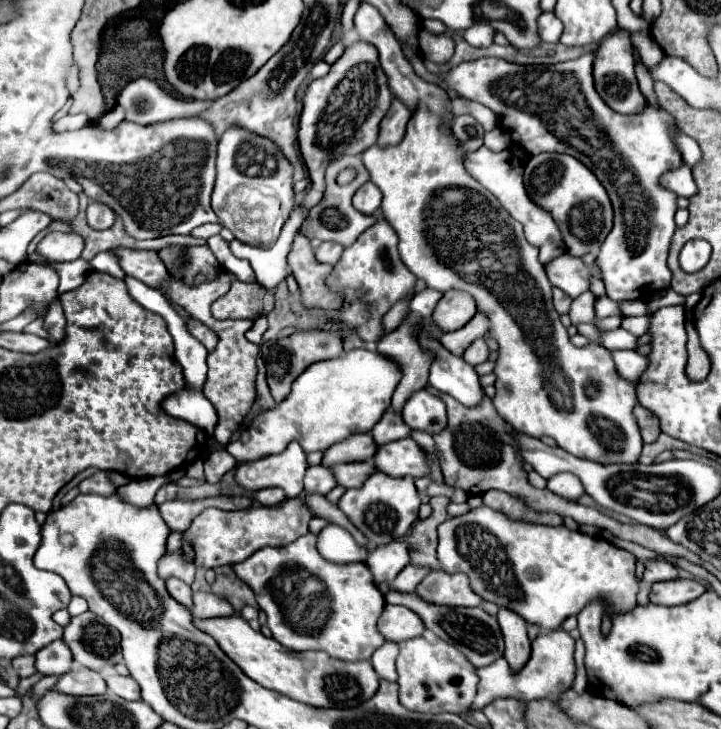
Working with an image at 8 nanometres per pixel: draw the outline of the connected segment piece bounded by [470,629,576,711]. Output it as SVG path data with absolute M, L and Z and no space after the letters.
M564 629L540 633L532 641L532 655L520 671L510 671L508 661L500 657L488 667L476 669L476 675L480 677L480 685L478 685L480 689L474 703L470 705L470 711L480 711L494 699L502 699L502 697L512 697L524 703L534 699L544 699L544 697L560 697L562 691L568 691L572 687L574 675L576 675L574 639Z

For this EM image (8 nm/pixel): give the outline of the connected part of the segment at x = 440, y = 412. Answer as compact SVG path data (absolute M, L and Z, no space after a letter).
M420 389L410 395L402 409L402 415L412 429L422 429L430 435L440 433L446 427L446 405L438 395L432 395L428 389Z

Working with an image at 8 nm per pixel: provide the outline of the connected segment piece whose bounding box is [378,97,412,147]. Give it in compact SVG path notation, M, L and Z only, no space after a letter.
M396 97L392 99L392 105L386 113L386 117L382 119L380 123L380 137L378 137L378 145L396 145L402 137L404 137L404 131L406 131L406 123L408 119L412 117L410 109L398 101Z

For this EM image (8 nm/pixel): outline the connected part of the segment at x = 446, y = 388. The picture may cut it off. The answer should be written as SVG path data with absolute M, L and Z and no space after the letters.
M436 341L424 343L424 345L430 347L430 351L434 351L436 355L430 369L428 383L434 389L454 397L466 407L474 407L474 403L478 405L484 397L484 391L480 387L478 373L474 371L474 367L470 367L462 357L452 355L448 349L438 345Z

